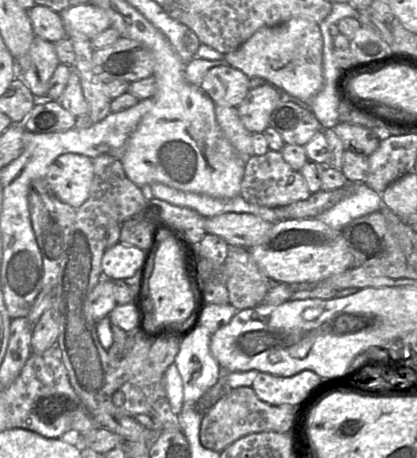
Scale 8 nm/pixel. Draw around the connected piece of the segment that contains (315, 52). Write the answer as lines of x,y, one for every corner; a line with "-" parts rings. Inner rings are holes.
291,18
279,25
258,29
224,60
248,78
260,77
282,93
310,102
324,86
323,37
319,25
302,18

